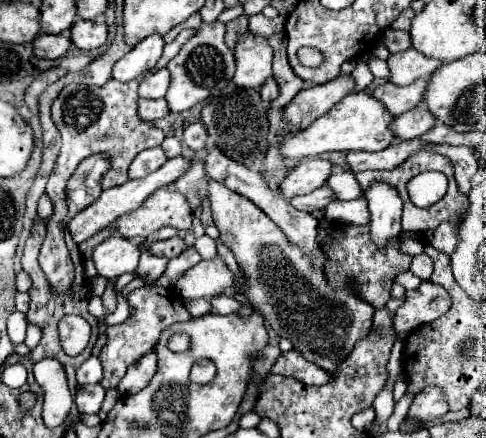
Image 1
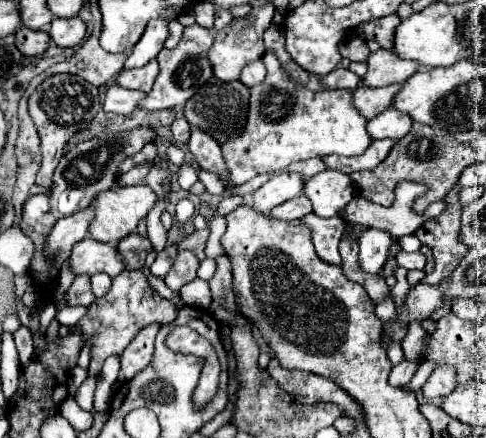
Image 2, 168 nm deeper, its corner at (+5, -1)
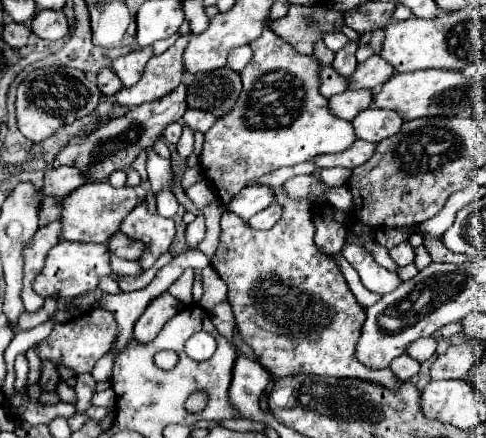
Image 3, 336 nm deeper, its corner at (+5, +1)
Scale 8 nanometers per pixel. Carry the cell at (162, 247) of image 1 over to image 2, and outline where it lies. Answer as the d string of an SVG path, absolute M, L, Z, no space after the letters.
M131 233L121 239L117 251L127 269L141 269L145 263L147 253L151 251L151 241L139 233Z

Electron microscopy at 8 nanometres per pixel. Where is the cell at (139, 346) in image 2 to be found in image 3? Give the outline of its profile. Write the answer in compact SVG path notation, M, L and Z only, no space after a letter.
M169 293L159 295L155 301L149 303L149 307L145 309L145 313L137 319L135 323L135 331L133 331L133 339L137 343L149 343L153 341L159 331L163 329L163 325L181 309L181 301L177 301L175 297L171 297Z

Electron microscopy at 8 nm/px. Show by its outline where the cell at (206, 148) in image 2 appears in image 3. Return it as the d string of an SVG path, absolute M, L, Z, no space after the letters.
M187 109L187 113L183 115L183 125L187 125L193 133L207 133L209 127L217 121L217 117L213 113L203 113L199 109Z

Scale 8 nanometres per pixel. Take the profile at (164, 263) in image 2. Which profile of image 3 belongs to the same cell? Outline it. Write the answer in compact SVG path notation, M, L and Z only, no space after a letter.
M137 205L133 213L129 213L123 223L121 231L131 239L139 239L145 243L145 251L139 259L143 269L149 269L159 255L163 255L175 237L175 221L165 219L161 215L149 215L143 205Z

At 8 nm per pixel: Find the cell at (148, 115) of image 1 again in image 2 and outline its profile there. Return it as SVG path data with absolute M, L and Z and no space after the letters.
M115 83L115 85L107 87L103 109L113 111L113 113L121 113L121 115L129 115L131 111L137 109L137 105L143 97L145 97L143 91L131 91L131 89L125 89Z

